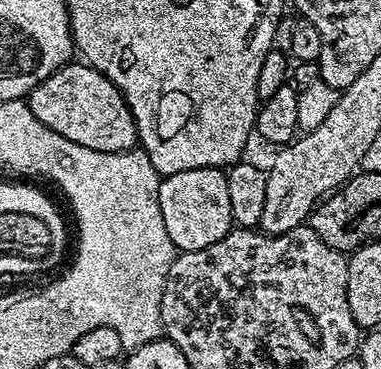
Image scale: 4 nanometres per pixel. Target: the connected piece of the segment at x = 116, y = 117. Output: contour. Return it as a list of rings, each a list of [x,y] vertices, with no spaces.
[[[77,60],[70,61],[68,66],[60,66],[54,74],[47,76],[47,80],[43,80],[29,93],[27,101],[39,124],[47,124],[51,132],[59,132],[59,136],[75,144],[83,144],[83,148],[91,148],[95,152],[123,152],[138,145],[137,125],[120,88],[111,80],[107,80],[107,76],[98,72],[94,66],[82,64]]]

